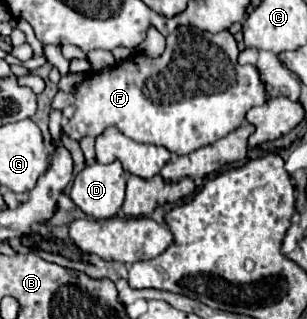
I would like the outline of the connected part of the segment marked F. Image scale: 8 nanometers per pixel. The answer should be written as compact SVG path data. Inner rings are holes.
M178 26L172 34L168 34L168 38L166 38L166 50L164 50L162 56L158 56L158 58L148 58L146 54L136 52L136 54L130 56L126 62L120 62L120 64L116 64L116 66L112 66L112 68L106 68L106 70L102 70L102 72L92 72L92 74L88 74L88 78L78 86L78 90L76 90L74 96L76 96L76 102L74 102L76 114L74 114L74 116L64 124L64 128L62 128L64 134L68 134L70 138L74 138L74 140L80 140L82 136L94 136L94 138L96 138L96 136L102 134L108 126L116 126L116 128L120 128L122 134L126 134L128 138L132 138L132 140L136 140L136 142L158 144L158 146L164 146L164 148L168 148L170 152L182 156L182 154L190 154L190 152L194 152L194 150L198 150L198 148L202 148L202 146L208 146L208 144L212 144L212 142L224 138L224 136L230 134L232 130L236 130L236 128L244 122L244 116L246 116L246 112L248 112L250 108L264 104L264 84L262 84L260 74L258 74L258 70L256 70L254 66L250 66L250 64L244 64L244 66L238 64L238 46L236 46L234 36L232 36L228 30L222 30L222 32L212 34L212 32L198 30L198 28L194 28L194 26Z

